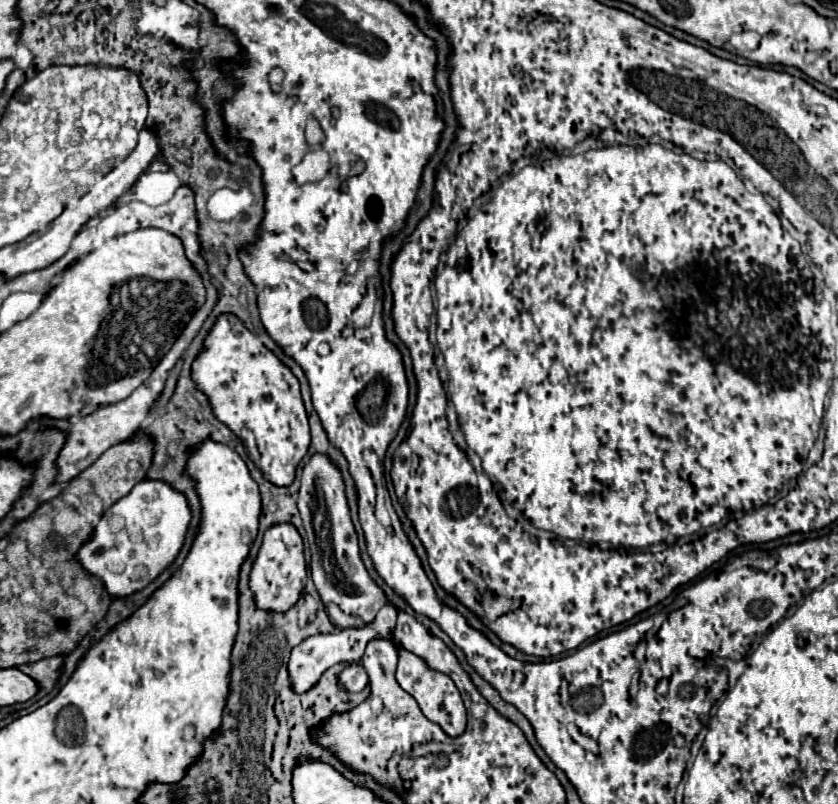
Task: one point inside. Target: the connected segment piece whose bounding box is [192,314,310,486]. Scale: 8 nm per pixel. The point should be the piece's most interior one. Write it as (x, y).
(248, 387)

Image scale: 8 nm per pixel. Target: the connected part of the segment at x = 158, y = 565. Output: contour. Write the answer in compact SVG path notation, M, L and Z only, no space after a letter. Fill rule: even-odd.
M140 480L126 496L116 500L100 518L100 522L94 526L90 538L82 542L78 548L74 560L80 564L80 568L98 580L104 582L106 592L112 598L124 598L130 596L142 588L146 588L162 570L166 570L178 556L178 552L184 546L186 532L192 520L192 510L188 504L188 498L172 488L164 480Z

